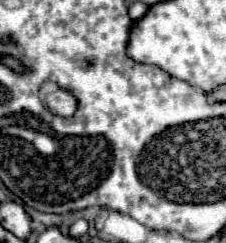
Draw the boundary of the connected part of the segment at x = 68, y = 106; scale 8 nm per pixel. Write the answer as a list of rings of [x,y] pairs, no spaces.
[[[57,89],[49,93],[45,97],[45,103],[49,111],[53,111],[59,117],[71,117],[77,111],[77,99],[73,99],[73,95],[69,95],[69,91],[65,89]]]

